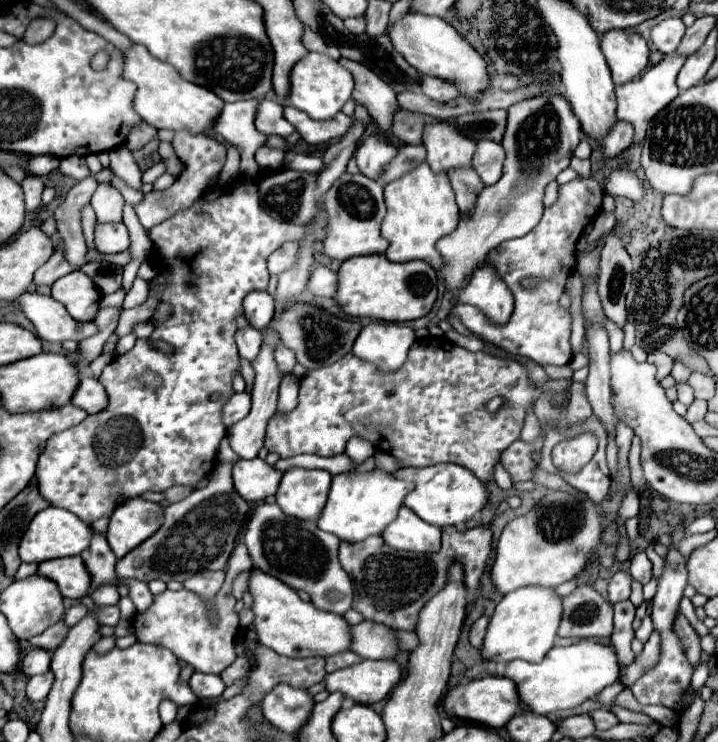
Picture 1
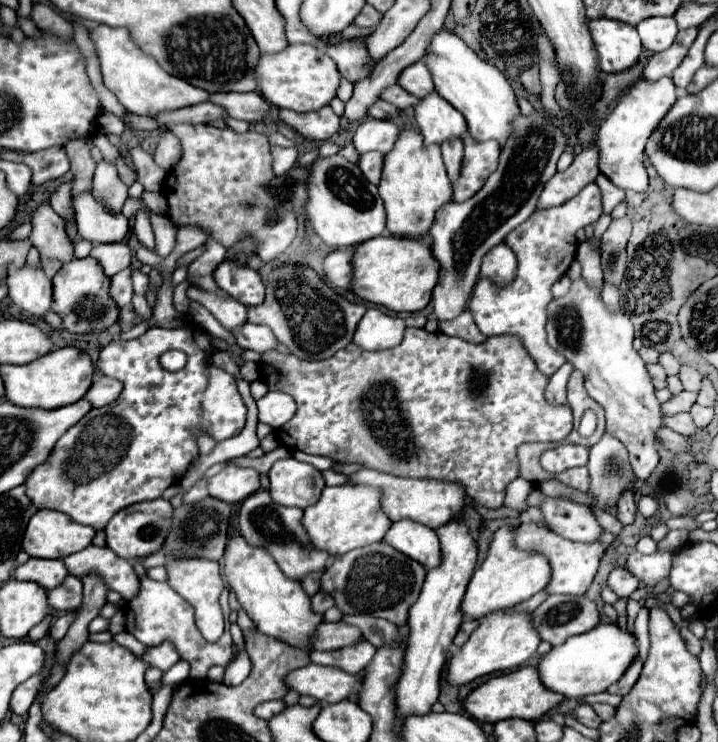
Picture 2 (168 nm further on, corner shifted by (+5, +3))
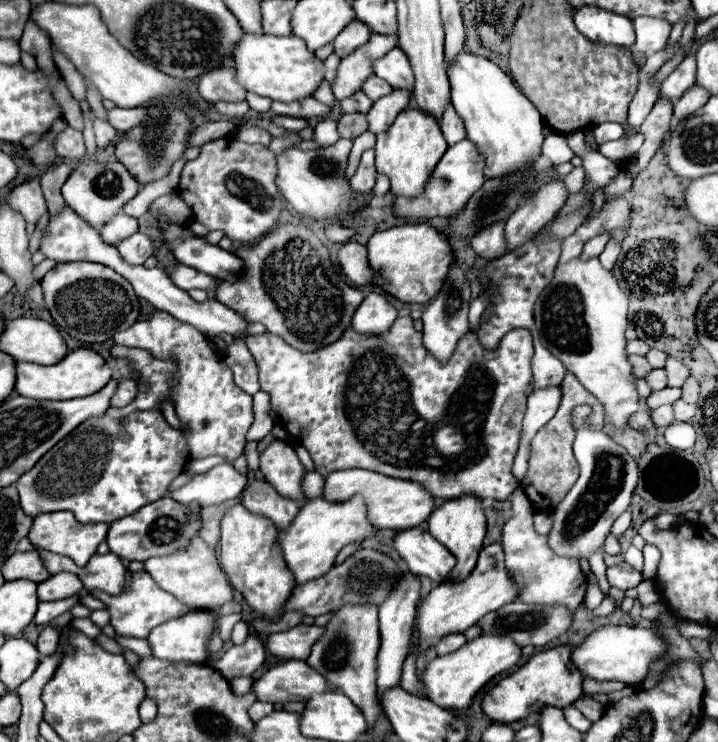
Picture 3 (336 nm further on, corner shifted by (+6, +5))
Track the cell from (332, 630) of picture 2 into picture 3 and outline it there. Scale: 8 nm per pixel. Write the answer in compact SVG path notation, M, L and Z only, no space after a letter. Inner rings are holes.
M298 624L286 632L270 634L266 640L266 648L272 656L284 660L306 660L310 656L310 648L314 640L322 636L322 628Z

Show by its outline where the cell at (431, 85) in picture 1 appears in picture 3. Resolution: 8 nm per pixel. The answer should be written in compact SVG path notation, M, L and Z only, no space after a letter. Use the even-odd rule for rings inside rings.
M398 46L386 52L380 60L374 60L372 70L376 76L386 80L392 88L412 88L414 86L414 74L412 74L408 56Z

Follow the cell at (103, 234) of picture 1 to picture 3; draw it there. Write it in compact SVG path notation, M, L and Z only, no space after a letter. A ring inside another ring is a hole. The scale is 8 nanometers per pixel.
M82 160L72 166L72 172L62 186L62 196L66 204L70 204L74 212L78 212L86 222L90 222L92 226L102 226L114 214L118 214L122 204L132 200L138 194L138 190L140 190L138 182L130 176L130 172L126 172L126 168L120 162Z

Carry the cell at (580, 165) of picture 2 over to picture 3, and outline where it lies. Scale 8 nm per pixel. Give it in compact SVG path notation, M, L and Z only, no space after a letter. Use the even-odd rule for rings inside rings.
M562 180L546 182L536 190L508 220L506 220L506 252L514 252L528 240L536 236L536 232L556 216L566 200L566 186Z

